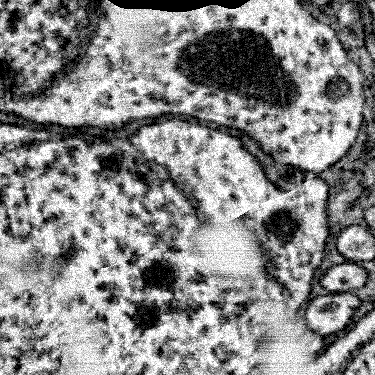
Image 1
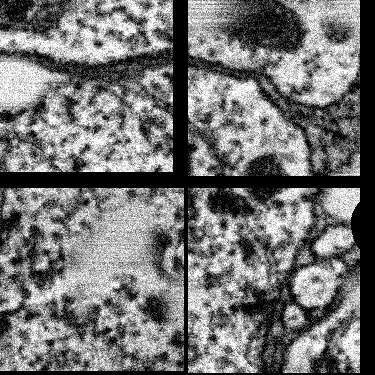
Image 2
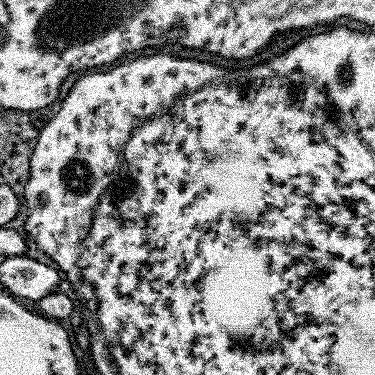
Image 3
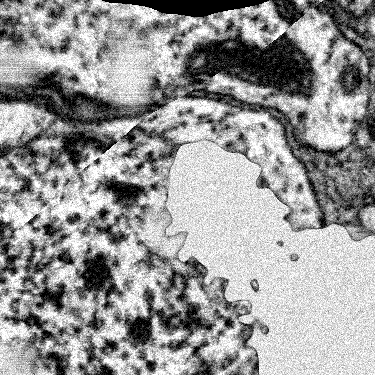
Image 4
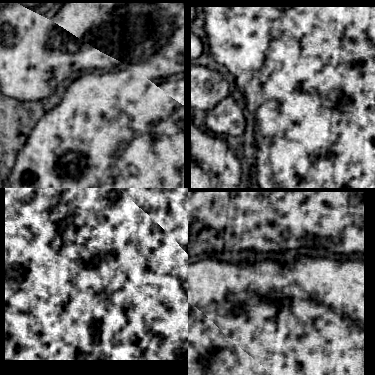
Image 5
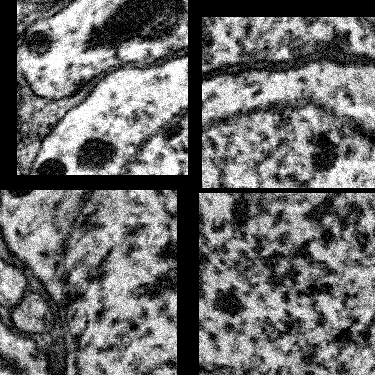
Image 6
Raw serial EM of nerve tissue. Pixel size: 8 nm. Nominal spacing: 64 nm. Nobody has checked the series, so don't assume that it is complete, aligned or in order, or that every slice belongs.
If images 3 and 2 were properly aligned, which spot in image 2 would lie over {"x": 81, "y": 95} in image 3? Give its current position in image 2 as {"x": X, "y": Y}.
{"x": 259, "y": 94}

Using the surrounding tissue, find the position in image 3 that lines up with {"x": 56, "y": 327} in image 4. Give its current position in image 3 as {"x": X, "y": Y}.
{"x": 291, "y": 284}

